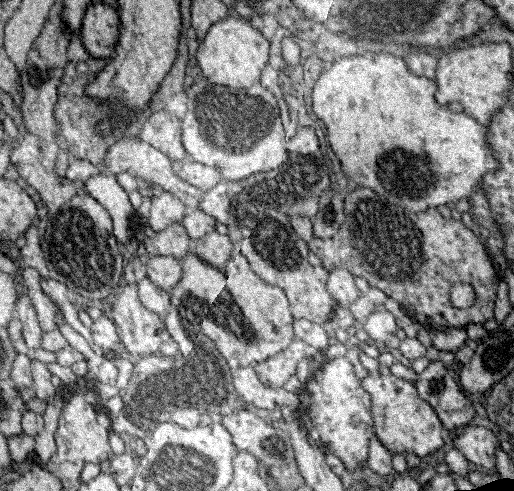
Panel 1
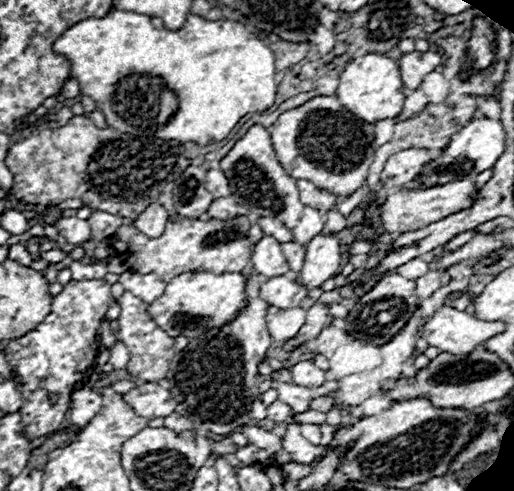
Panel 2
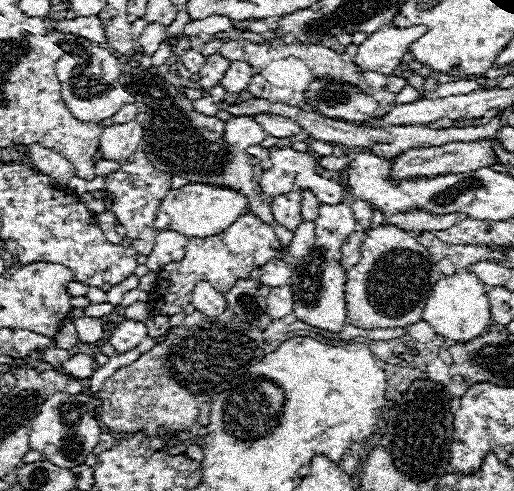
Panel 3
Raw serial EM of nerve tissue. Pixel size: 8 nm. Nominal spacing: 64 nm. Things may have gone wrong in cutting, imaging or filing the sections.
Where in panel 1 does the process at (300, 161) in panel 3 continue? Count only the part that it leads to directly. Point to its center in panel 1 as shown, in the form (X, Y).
(166, 209)

